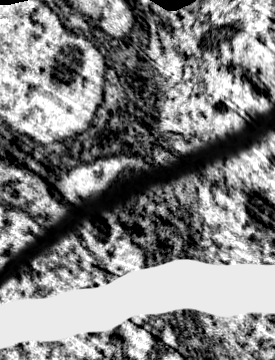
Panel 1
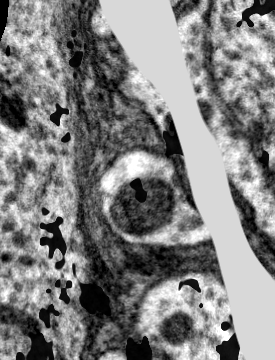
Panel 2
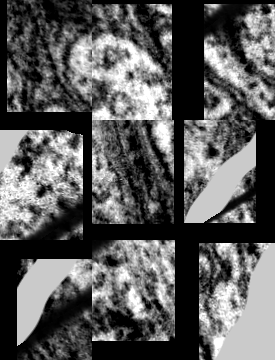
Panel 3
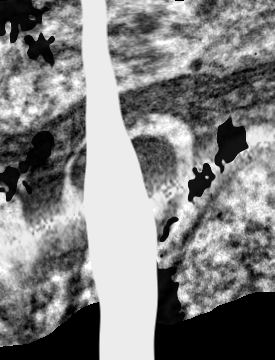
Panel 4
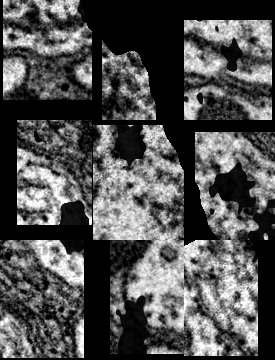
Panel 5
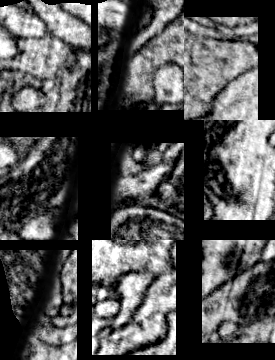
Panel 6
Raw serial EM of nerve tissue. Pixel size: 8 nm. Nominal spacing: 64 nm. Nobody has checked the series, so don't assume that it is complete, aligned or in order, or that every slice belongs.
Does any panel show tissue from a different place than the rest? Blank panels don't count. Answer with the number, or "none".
6

